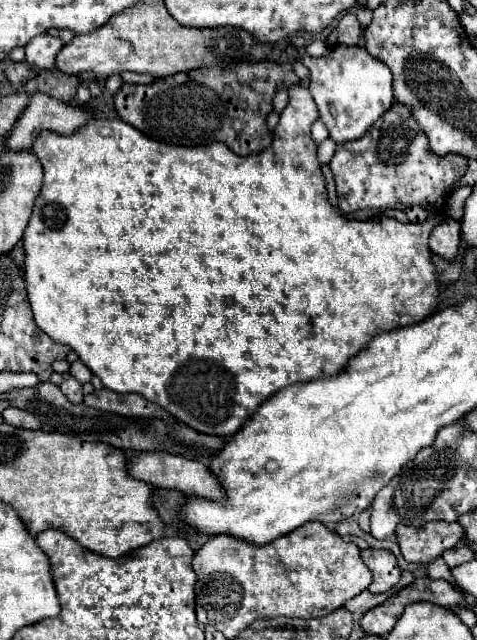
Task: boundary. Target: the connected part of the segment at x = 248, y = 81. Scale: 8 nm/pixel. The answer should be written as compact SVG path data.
M241 63L231 69L221 67L201 67L177 75L169 75L163 79L155 79L147 85L123 85L115 95L115 109L121 121L133 125L149 139L169 143L169 145L209 145L209 143L225 143L237 155L253 155L267 149L273 141L273 135L265 123L267 115L273 111L271 99L277 89L285 87L287 71L283 71L275 63Z

